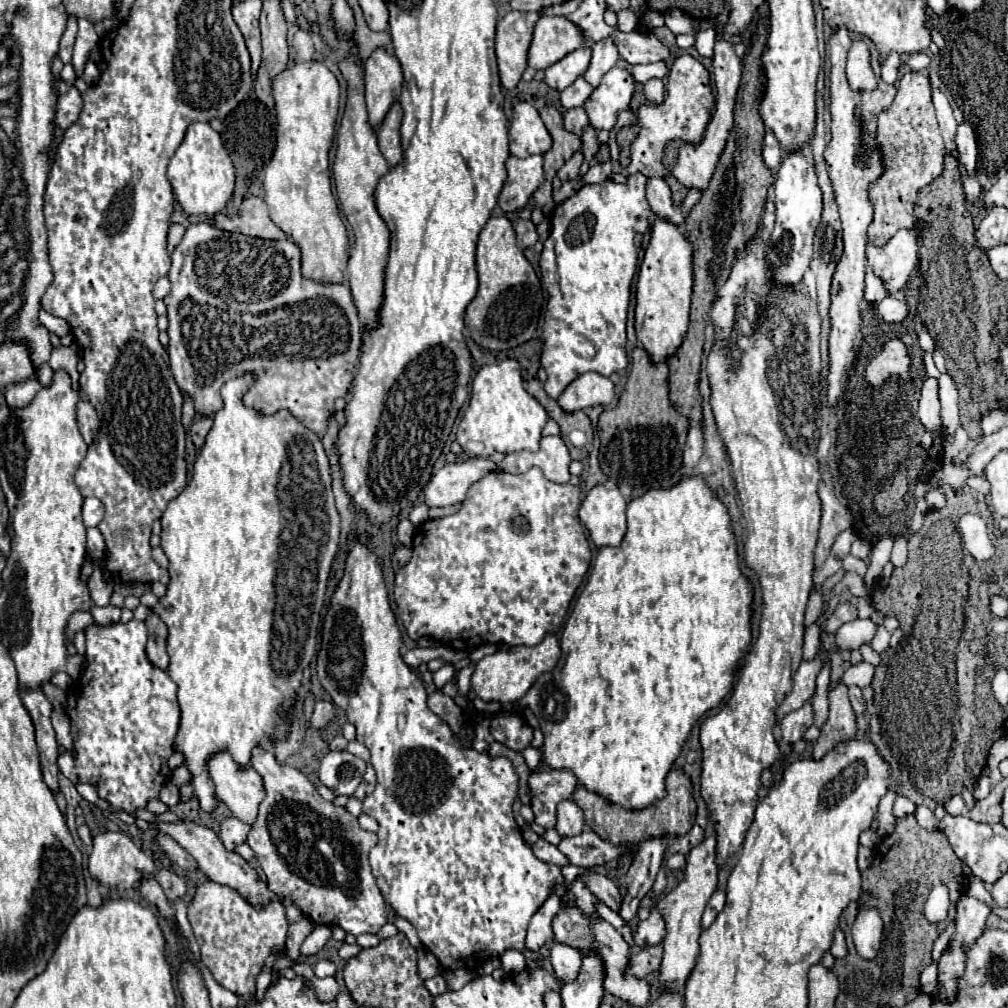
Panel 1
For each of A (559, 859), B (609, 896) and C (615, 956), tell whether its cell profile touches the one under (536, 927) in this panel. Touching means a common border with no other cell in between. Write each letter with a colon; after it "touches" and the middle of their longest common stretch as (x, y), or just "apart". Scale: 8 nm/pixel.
A: apart
B: apart
C: touches (551, 923)

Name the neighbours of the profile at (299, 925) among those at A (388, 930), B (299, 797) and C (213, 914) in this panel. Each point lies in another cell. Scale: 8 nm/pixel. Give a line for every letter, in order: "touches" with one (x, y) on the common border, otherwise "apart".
A: apart
B: touches (298, 908)
C: touches (286, 922)

